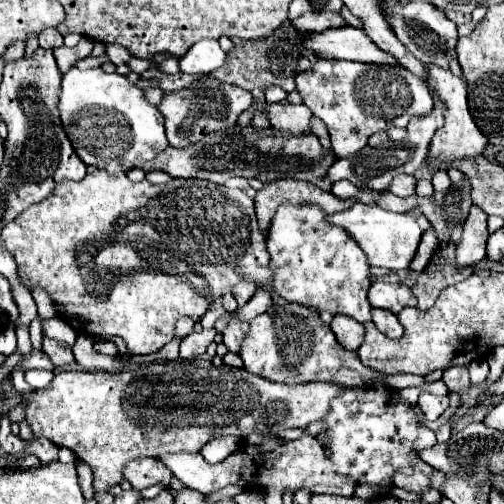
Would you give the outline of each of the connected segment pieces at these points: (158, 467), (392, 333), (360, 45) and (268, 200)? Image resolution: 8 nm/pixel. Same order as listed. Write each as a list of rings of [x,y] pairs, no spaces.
[[[138,457],[134,461],[130,461],[124,469],[124,479],[132,483],[134,489],[146,489],[152,485],[164,485],[170,487],[170,479],[172,473],[170,469],[166,469],[166,465],[162,465],[162,461],[158,459],[146,459],[146,457]]]
[[[372,309],[372,321],[374,321],[374,325],[376,325],[382,333],[386,333],[386,337],[390,337],[390,339],[400,339],[400,337],[404,335],[404,329],[402,329],[398,317],[396,317],[394,313],[390,313],[390,311]]]
[[[344,25],[340,29],[326,29],[322,33],[310,33],[306,35],[306,47],[312,49],[320,59],[398,65],[396,59],[378,49],[362,29],[350,25]]]
[[[278,179],[278,181],[266,183],[264,189],[258,191],[254,203],[256,203],[258,225],[260,225],[262,233],[266,235],[278,205],[310,203],[310,205],[322,207],[324,213],[336,213],[336,211],[342,211],[342,209],[348,209],[350,205],[354,205],[356,199],[338,199],[330,191],[322,191],[316,185],[310,185],[308,181]]]

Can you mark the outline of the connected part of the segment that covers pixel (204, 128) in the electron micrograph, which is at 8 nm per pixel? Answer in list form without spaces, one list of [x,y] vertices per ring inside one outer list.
[[[204,77],[198,83],[190,85],[188,91],[184,91],[184,93],[182,91],[166,93],[162,103],[158,105],[160,113],[166,119],[168,141],[172,147],[178,147],[178,149],[198,143],[200,133],[216,133],[226,127],[232,127],[236,123],[236,119],[240,117],[240,113],[244,113],[250,107],[254,107],[254,97],[250,91],[210,79],[210,77]]]

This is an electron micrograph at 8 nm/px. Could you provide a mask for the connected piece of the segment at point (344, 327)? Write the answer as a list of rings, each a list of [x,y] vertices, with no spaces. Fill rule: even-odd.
[[[334,315],[332,323],[330,323],[336,339],[342,343],[342,347],[356,351],[362,341],[364,341],[364,325],[360,325],[358,321],[354,321],[348,315]]]

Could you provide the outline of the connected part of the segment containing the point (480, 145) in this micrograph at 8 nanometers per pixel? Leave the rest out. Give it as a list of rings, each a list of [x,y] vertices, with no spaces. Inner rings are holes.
[[[426,65],[426,73],[428,73],[430,91],[448,105],[446,123],[434,133],[428,157],[436,159],[436,161],[450,163],[450,161],[456,161],[456,159],[476,159],[476,157],[484,155],[486,149],[488,149],[488,139],[478,131],[478,127],[476,127],[476,123],[470,115],[466,81],[460,79],[460,77],[454,77],[448,69],[442,69],[442,67],[436,67],[436,65]]]

